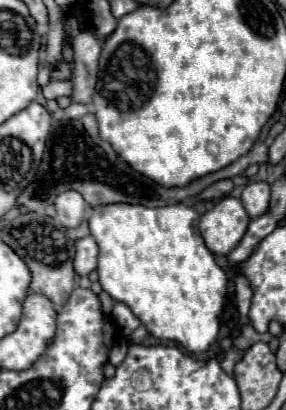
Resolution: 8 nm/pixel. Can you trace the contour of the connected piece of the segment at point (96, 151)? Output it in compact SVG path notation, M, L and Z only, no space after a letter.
M62 119L62 121L54 121L52 123L52 131L48 135L46 141L46 151L40 163L40 171L36 175L36 179L32 181L30 189L24 189L22 195L18 197L18 205L24 205L26 211L44 211L46 205L52 205L56 195L68 189L76 189L84 195L84 199L90 205L104 205L104 203L138 203L138 205L146 205L146 207L158 207L158 205L174 205L180 201L188 201L190 197L200 195L208 185L212 185L214 181L220 179L228 179L228 177L236 177L240 175L248 165L254 163L266 163L268 161L268 145L264 143L256 143L244 157L240 157L238 161L234 161L232 165L210 173L206 177L200 177L196 181L192 181L186 187L160 187L158 183L154 183L152 179L136 173L134 169L130 169L130 165L124 163L124 167L114 167L106 153L90 139L90 135L84 131L80 121L70 121L70 119Z

